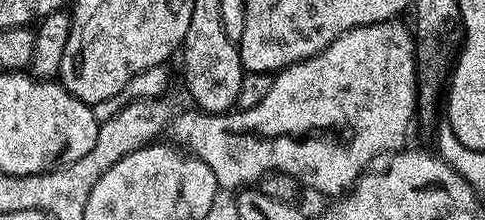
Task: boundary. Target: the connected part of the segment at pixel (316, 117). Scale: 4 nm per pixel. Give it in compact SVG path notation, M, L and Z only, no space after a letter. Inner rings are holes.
M395 18L353 28L315 56L289 64L271 79L268 94L256 106L225 114L179 111L168 125L169 139L200 158L216 174L219 189L238 190L258 182L266 172L287 172L299 185L307 184L329 198L343 195L358 183L359 176L381 152L390 154L405 145L402 143L410 132L410 123L416 120L416 40L411 29L407 25L406 29L400 21Z

